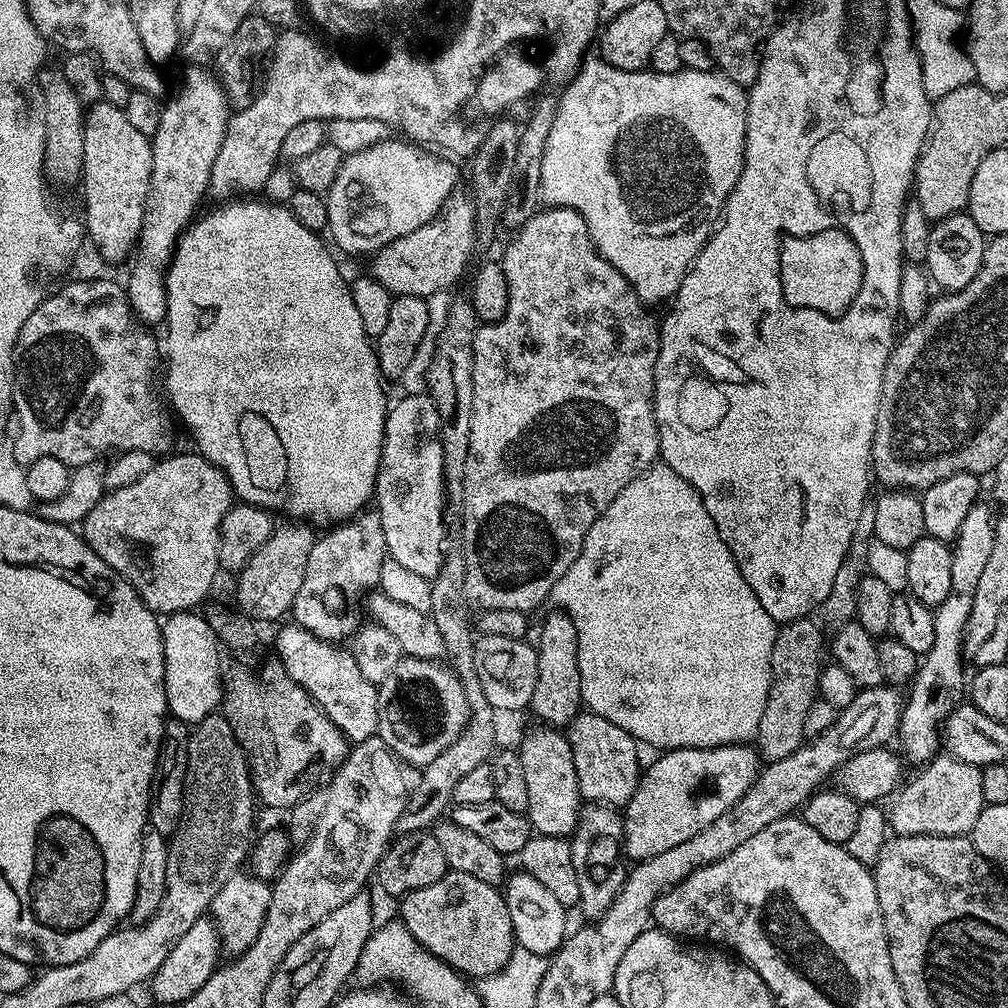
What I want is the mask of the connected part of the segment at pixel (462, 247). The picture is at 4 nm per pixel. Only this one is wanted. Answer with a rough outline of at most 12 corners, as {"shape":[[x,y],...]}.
{"shape":[[456,194],[426,226],[371,257],[393,296],[451,289],[476,243]]}

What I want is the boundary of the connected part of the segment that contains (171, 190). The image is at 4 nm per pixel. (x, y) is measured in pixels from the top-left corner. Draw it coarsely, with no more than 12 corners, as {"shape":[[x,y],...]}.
{"shape":[[187,70],[152,135],[128,305],[168,318],[176,241],[210,192],[230,105]]}

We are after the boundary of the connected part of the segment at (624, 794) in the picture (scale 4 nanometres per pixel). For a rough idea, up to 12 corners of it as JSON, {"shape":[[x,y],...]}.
{"shape":[[581,710],[566,735],[581,797],[627,806],[641,749],[622,726]]}

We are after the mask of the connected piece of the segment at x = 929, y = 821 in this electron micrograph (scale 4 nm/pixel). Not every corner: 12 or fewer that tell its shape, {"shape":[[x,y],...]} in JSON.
{"shape":[[937,754],[891,801],[897,836],[968,836],[980,768]]}

